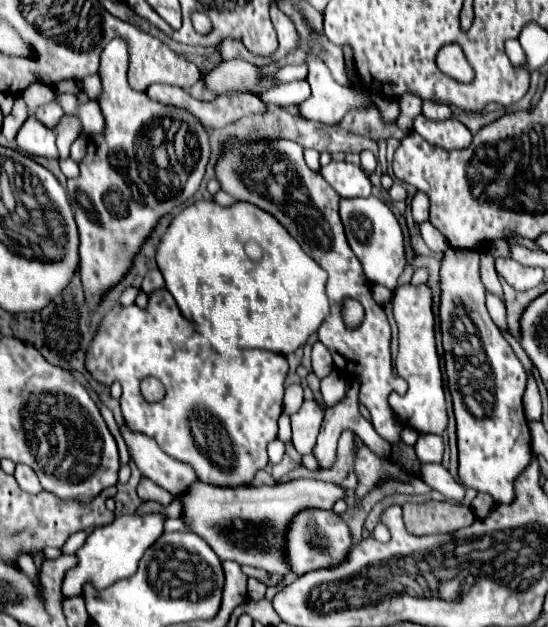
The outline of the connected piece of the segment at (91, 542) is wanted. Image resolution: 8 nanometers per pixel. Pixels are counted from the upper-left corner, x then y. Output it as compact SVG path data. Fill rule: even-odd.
M130 513L130 515L118 515L110 525L96 527L92 535L88 535L86 545L76 553L78 565L70 569L64 577L64 583L62 583L64 597L80 595L82 585L86 581L92 581L98 589L104 589L116 583L118 579L134 575L142 553L164 533L164 521L166 517L162 513L146 513L146 515Z

